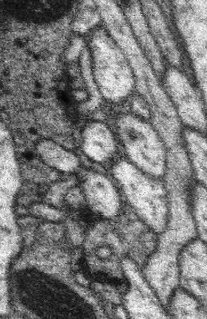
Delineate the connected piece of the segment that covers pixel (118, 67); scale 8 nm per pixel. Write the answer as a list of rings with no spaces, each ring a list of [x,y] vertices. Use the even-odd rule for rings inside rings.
[[[99,24],[88,31],[87,39],[88,48],[93,56],[93,75],[103,99],[110,101],[111,104],[125,101],[131,93],[136,91],[136,81],[133,70],[128,65],[121,48],[117,46],[115,40],[108,34],[108,31]]]

